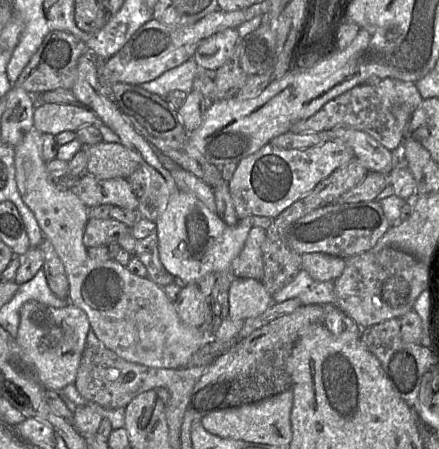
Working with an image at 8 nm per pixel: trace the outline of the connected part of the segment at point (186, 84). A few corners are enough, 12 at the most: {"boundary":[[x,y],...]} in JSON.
{"boundary":[[189,59],[139,87],[163,98],[175,90],[190,93],[193,80],[215,71]]}

